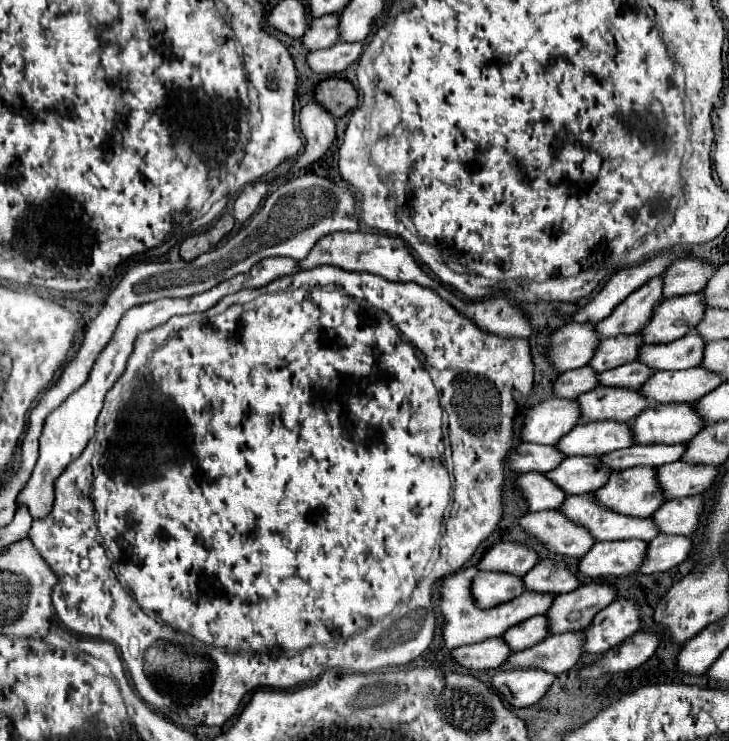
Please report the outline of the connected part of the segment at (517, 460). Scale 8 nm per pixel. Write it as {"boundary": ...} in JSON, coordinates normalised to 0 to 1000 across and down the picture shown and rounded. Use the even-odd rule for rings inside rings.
{"boundary":[[[712,599],[698,615],[695,626],[698,634],[706,640],[720,640],[720,637],[753,637],[761,629],[770,626],[775,615],[764,610],[761,602],[742,602],[742,599]]]}

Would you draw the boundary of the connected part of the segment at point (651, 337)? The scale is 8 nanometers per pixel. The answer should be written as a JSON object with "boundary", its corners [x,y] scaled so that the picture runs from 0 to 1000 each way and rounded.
{"boundary":[[[964,397],[907,405],[896,418],[893,435],[885,437],[879,448],[882,464],[907,464],[907,462],[915,464],[940,453],[964,429],[967,413],[962,408]]]}

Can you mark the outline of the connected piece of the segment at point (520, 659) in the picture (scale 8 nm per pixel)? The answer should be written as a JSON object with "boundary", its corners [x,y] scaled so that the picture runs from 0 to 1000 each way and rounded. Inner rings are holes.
{"boundary":[[[775,853],[775,856],[767,856],[767,858],[750,858],[745,866],[739,866],[731,874],[715,877],[709,883],[698,883],[698,891],[682,904],[695,904],[695,901],[745,901],[745,904],[759,907],[759,910],[772,910],[772,907],[783,904],[791,896],[797,880],[800,880],[797,877],[797,853]]]}

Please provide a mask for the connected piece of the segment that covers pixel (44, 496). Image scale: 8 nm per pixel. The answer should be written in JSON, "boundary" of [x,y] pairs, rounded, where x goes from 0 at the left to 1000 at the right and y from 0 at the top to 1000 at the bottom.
{"boundary":[[[364,348],[358,351],[355,356],[350,356],[342,367],[336,370],[325,370],[303,383],[298,383],[295,389],[289,389],[287,394],[278,394],[278,397],[267,397],[267,399],[259,399],[259,402],[221,402],[221,405],[213,405],[213,408],[202,408],[202,410],[193,410],[193,413],[185,413],[180,416],[177,421],[171,421],[169,432],[163,435],[160,445],[158,445],[158,453],[152,456],[152,462],[147,464],[147,470],[136,478],[125,505],[122,505],[122,513],[108,524],[103,526],[78,553],[73,553],[64,567],[62,567],[62,578],[59,578],[59,588],[56,588],[56,607],[53,607],[53,621],[51,621],[51,629],[45,634],[45,642],[43,648],[37,650],[37,656],[32,659],[29,669],[23,669],[23,683],[37,683],[40,694],[45,696],[45,702],[56,702],[62,699],[67,691],[70,691],[70,683],[73,683],[73,672],[75,672],[75,664],[73,664],[73,653],[78,648],[78,642],[106,618],[111,615],[111,610],[117,607],[119,596],[128,591],[130,586],[130,567],[141,551],[141,540],[144,540],[144,532],[150,529],[150,524],[155,524],[155,518],[160,516],[160,510],[171,502],[174,497],[174,486],[182,475],[182,464],[185,464],[185,456],[202,445],[210,445],[221,437],[226,437],[235,426],[246,426],[246,424],[265,424],[265,421],[281,421],[287,416],[292,416],[306,399],[311,397],[320,397],[320,394],[328,394],[333,389],[358,389],[358,386],[366,386],[369,381],[374,381],[377,375],[383,372],[394,372],[394,370],[402,370],[407,367],[410,359],[407,354],[402,354],[399,348]]]}

